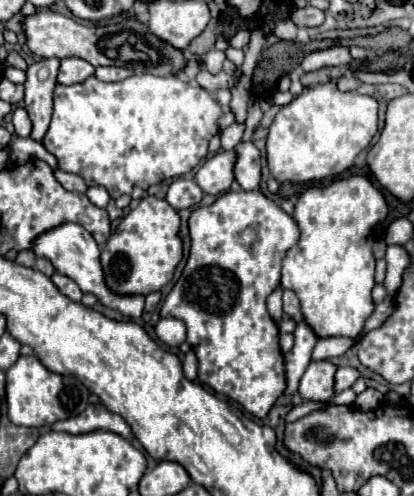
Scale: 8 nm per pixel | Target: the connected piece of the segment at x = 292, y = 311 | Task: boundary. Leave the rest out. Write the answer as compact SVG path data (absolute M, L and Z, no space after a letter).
M284 290L284 312L294 318L296 322L302 320L302 314L300 314L300 302L296 298L296 294L292 290Z

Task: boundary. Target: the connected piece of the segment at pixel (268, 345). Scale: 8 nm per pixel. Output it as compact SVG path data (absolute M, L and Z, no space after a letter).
M260 190L224 192L210 206L194 208L188 218L190 256L182 276L162 304L162 318L178 318L188 326L188 344L198 358L198 378L220 394L240 402L254 418L266 418L286 388L279 329L266 310L266 298L280 286L280 266L286 252L298 244L300 230L290 214L268 200Z

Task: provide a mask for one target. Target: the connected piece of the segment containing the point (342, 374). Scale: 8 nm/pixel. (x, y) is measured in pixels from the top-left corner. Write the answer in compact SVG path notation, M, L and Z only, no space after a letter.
M338 368L334 376L334 386L352 386L360 378L360 372L354 368Z

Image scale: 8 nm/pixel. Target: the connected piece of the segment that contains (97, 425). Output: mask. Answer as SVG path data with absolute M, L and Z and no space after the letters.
M90 404L82 414L54 422L52 430L68 432L68 434L86 434L92 430L108 430L114 434L120 434L126 440L132 440L132 428L126 424L126 420L120 414L110 412L102 404Z

